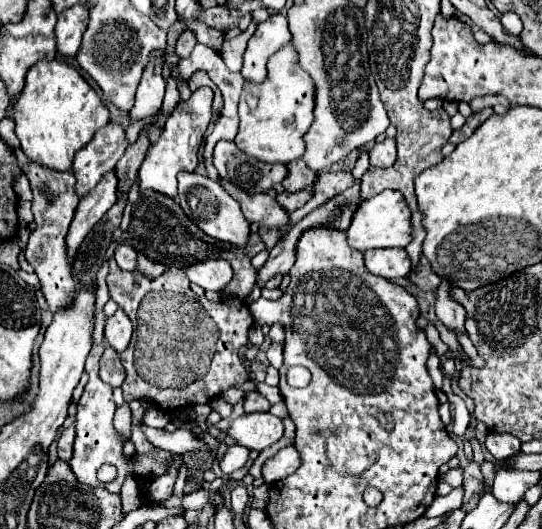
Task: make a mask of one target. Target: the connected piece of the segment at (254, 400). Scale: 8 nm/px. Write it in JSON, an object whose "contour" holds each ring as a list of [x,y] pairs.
{"contour":[[[252,391],[246,395],[244,399],[244,411],[246,413],[254,413],[254,411],[268,411],[270,409],[270,403],[266,401],[266,397],[262,397],[260,393]]]}

